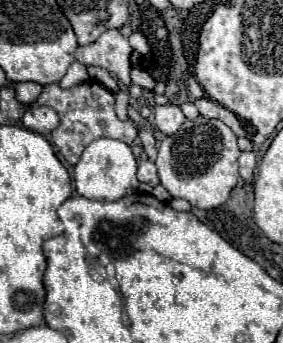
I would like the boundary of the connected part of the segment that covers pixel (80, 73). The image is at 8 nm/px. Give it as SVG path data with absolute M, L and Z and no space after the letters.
M74 61L74 63L70 65L70 69L68 69L68 73L62 77L60 85L62 85L62 87L74 87L74 85L84 83L84 81L88 81L88 79L90 79L90 75L88 75L88 67L86 67L84 63Z

